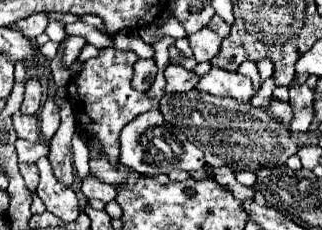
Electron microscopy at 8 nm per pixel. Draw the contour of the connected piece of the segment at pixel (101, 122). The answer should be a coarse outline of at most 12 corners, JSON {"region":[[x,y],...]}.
{"region":[[101,49],[67,99],[89,145],[119,145],[159,107],[131,87],[135,51]]}

